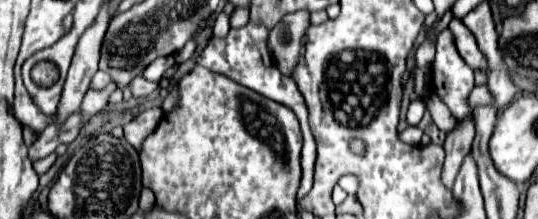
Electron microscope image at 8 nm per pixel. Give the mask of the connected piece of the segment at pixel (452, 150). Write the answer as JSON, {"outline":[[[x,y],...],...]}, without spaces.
{"outline":[[[471,118],[457,122],[457,126],[447,134],[445,140],[445,166],[443,166],[443,174],[441,174],[441,182],[445,184],[445,188],[453,188],[457,172],[461,170],[461,164],[465,160],[465,156],[471,150],[471,142],[475,136],[475,128]]]}

